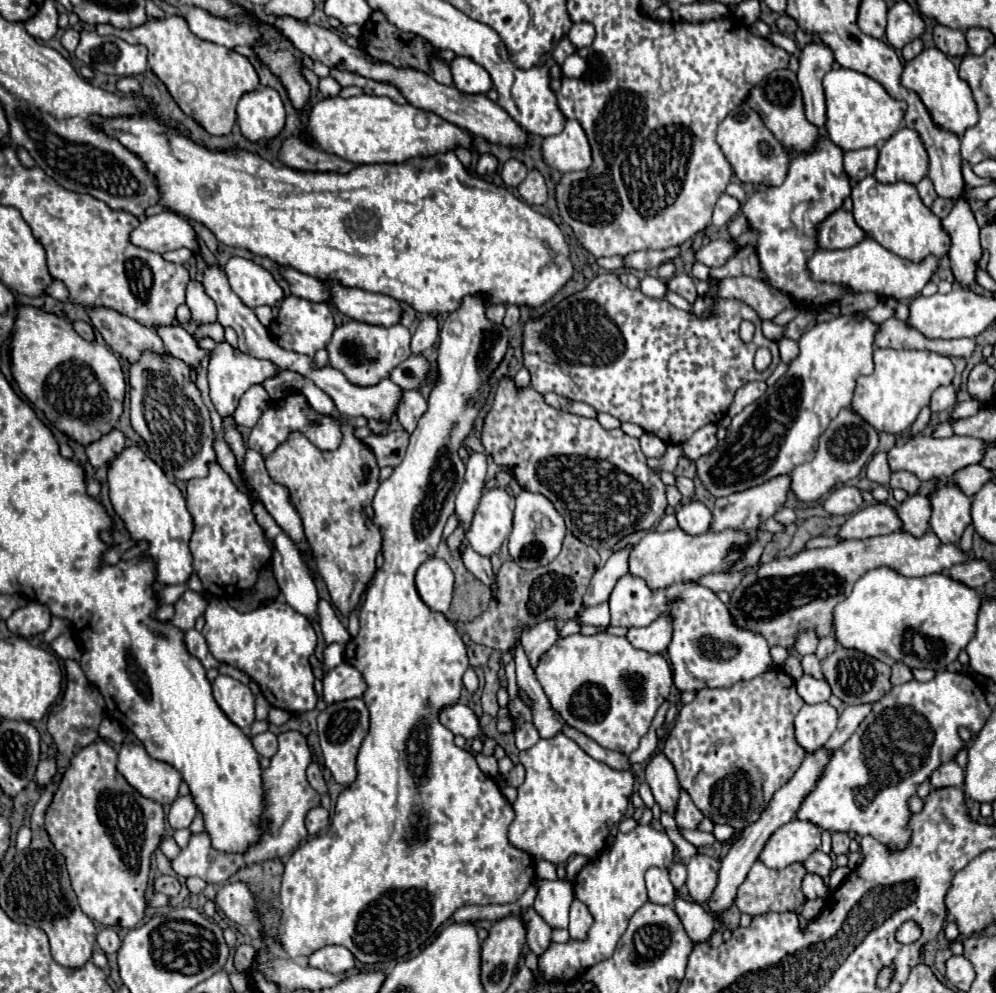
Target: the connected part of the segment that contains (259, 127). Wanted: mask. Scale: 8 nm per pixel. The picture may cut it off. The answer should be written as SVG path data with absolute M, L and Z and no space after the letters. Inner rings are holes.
M260 86L246 92L236 108L236 122L252 142L266 142L284 128L284 104L274 88Z

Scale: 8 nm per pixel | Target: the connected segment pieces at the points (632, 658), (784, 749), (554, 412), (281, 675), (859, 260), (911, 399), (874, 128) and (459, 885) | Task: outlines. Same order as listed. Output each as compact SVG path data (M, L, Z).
M604 632L558 638L556 644L540 656L534 672L552 708L568 726L600 746L624 754L638 748L640 738L648 732L656 710L672 688L672 670L664 656L640 652L632 648L626 638Z
M772 668L732 688L704 688L696 692L690 704L680 708L676 726L666 736L662 750L674 764L680 786L692 796L692 802L706 818L714 824L728 824L738 832L760 818L774 792L792 778L792 772L796 772L806 756L794 738L794 716L802 704L804 700L798 696L794 680L782 668Z
M504 378L500 382L492 410L484 420L482 444L486 452L492 452L496 464L506 466L508 472L516 476L524 490L548 496L554 508L564 516L566 528L592 548L612 548L632 532L650 530L666 512L668 504L664 484L658 472L646 466L646 456L636 438L626 436L620 428L604 430L594 418L572 416L564 410L552 408L544 402L542 394L530 386L518 392L512 380Z
M212 598L206 608L206 626L202 630L212 656L218 662L230 664L246 672L258 682L264 698L274 708L302 714L316 708L318 694L314 690L314 674L310 656L316 650L316 632L306 616L296 612L290 604L274 600L268 606L240 614L226 602Z
M864 238L860 244L846 248L846 250L818 250L808 260L808 270L814 280L818 282L834 282L834 284L848 284L854 292L874 292L884 298L912 298L918 296L924 284L932 278L938 270L940 258L926 256L920 262L912 262L908 258L900 258L898 254L886 250L872 238Z
M874 350L874 372L862 376L856 384L852 408L864 416L878 432L902 434L916 420L918 412L930 404L936 388L950 384L954 378L954 364L948 356L930 350Z
M838 68L830 70L824 76L822 86L826 96L826 132L828 138L842 150L880 146L900 128L906 104L902 100L892 98L884 90L884 86L872 80L870 76L848 68Z
M472 294L462 298L458 310L450 312L446 322L440 328L440 344L438 344L438 356L436 356L436 368L438 368L438 378L432 386L430 398L428 398L428 410L420 416L420 422L416 426L416 430L410 436L410 446L406 450L404 460L394 468L392 476L386 478L380 488L376 490L374 496L374 524L382 530L382 550L384 550L384 566L376 572L374 576L374 584L366 594L366 602L360 610L360 632L356 638L352 638L346 644L346 652L344 652L344 660L352 666L356 666L368 688L364 692L364 702L370 710L370 732L364 738L358 758L356 758L356 770L358 776L356 780L338 796L336 802L336 812L334 812L334 820L332 820L332 830L326 830L324 834L308 840L304 846L300 846L288 860L284 876L282 876L282 888L280 888L280 926L278 926L278 942L280 946L286 950L286 954L290 958L298 958L298 956L310 956L312 952L330 946L330 944L342 944L346 946L350 952L354 952L356 960L360 960L362 964L376 964L376 962L388 962L388 960L398 960L408 956L410 952L416 952L418 948L422 948L424 944L430 942L430 938L436 934L436 930L450 920L450 916L462 908L462 906L470 906L470 904L506 904L506 902L514 902L522 896L522 892L526 890L526 886L532 884L534 880L534 862L528 854L512 848L508 844L508 824L514 820L514 810L512 806L506 802L506 798L502 796L498 784L480 772L476 758L472 752L456 748L454 746L454 734L440 724L438 714L444 706L456 704L460 698L460 690L462 690L462 676L466 672L468 658L466 658L466 646L456 630L454 624L448 622L448 618L440 612L430 610L416 586L414 586L414 574L420 568L420 564L424 560L428 560L430 556L434 556L440 540L442 540L442 528L448 520L448 516L454 512L454 500L456 494L464 482L464 472L466 466L462 462L462 458L458 456L458 448L462 446L464 438L468 436L468 432L474 426L474 420L478 418L482 406L486 404L488 396L490 396L490 378L494 374L494 370L498 368L498 364L502 362L506 350L508 350L508 340L510 334L504 328L504 324L494 324L486 318L486 296L484 294Z

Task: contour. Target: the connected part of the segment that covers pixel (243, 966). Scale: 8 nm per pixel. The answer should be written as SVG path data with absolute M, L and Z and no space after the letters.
M242 944L236 948L236 954L234 954L234 964L240 972L248 972L250 970L250 962L254 958L254 952L256 948L250 946L250 944Z

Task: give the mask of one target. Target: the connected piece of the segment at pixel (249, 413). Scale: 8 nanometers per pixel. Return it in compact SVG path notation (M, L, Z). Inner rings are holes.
M256 384L256 386L250 386L238 400L238 406L236 406L236 412L234 412L234 418L240 426L248 426L252 428L256 424L256 420L262 416L264 410L268 410L272 404L268 392Z

